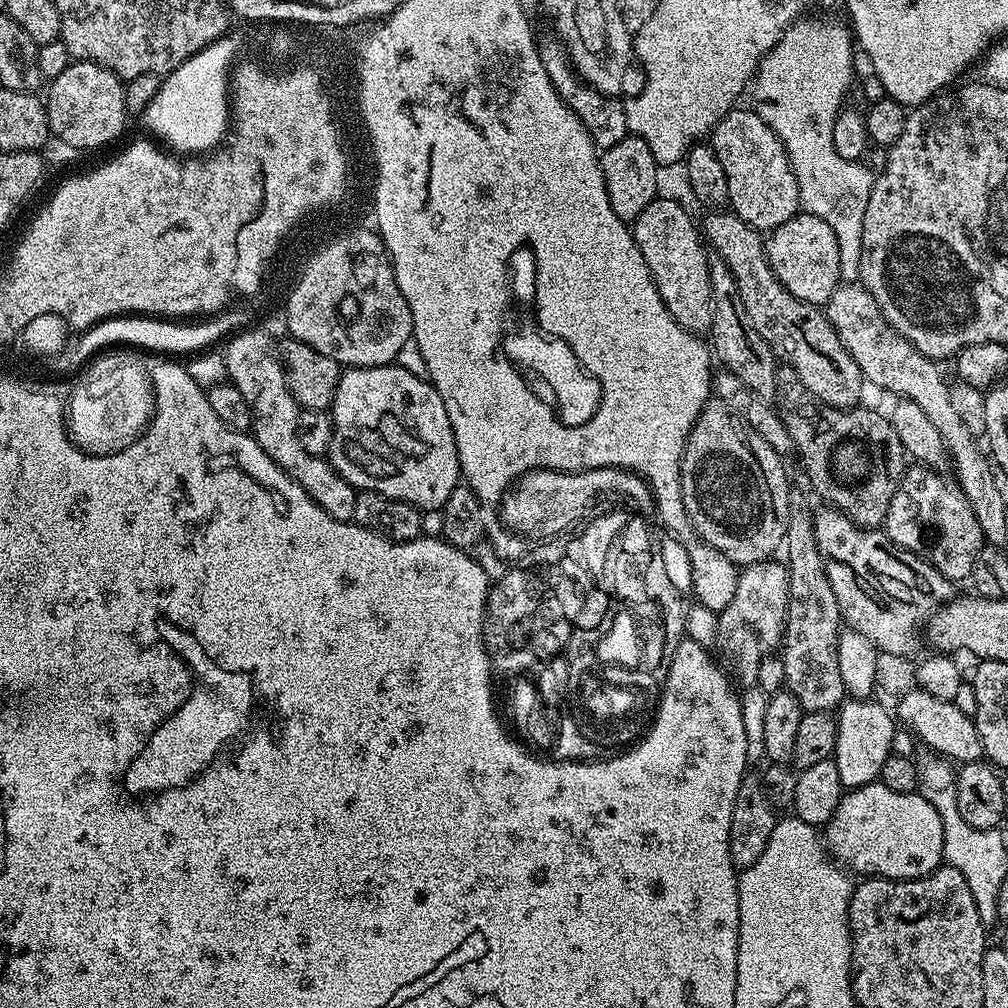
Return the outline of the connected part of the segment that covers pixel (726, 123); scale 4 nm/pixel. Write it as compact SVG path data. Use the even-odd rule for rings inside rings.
M737 106L717 122L710 143L726 170L728 204L742 222L767 234L801 211L798 182L782 142L751 107Z

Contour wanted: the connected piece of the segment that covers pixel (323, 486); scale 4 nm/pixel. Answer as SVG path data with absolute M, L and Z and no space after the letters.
M247 330L236 333L223 345L224 361L228 370L227 379L238 386L242 398L250 406L252 426L250 434L266 450L266 454L286 473L291 480L298 482L306 494L330 518L354 521L354 502L357 489L353 488L342 474L333 470L332 465L322 456L306 454L302 442L298 442L298 418L302 411L296 403L294 394L290 394L288 380L284 377L284 365L278 355L277 345L264 332Z

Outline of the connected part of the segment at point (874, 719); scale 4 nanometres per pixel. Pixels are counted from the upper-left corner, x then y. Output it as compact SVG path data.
M848 698L840 705L836 721L836 750L834 759L838 766L838 778L842 778L845 789L860 788L864 784L874 784L880 779L882 762L886 762L888 756L893 755L892 739L896 736L897 725L894 716L887 712L880 704L875 704L872 698Z

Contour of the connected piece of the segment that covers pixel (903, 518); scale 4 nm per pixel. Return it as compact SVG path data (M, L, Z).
M909 467L890 500L882 531L898 546L921 556L947 580L967 581L974 570L974 558L978 558L978 550L984 548L986 541L966 494L955 479L944 480L944 474L935 468Z

